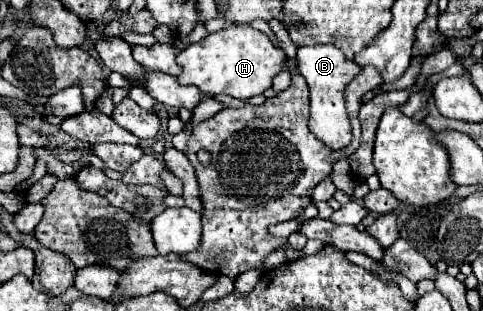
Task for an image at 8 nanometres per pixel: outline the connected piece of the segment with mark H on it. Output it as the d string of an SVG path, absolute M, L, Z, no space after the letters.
M229 25L221 31L209 33L205 39L191 43L177 55L177 63L183 67L179 83L197 85L207 95L225 93L237 99L249 99L271 87L271 79L281 71L285 53L277 49L265 33L251 25Z

